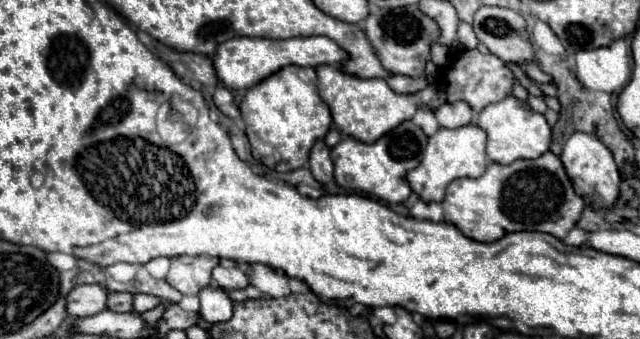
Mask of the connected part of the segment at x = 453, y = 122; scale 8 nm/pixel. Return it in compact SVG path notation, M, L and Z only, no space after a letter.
M454 102L454 104L442 104L440 108L434 110L434 116L442 128L462 128L472 124L474 112L468 108L464 102Z

